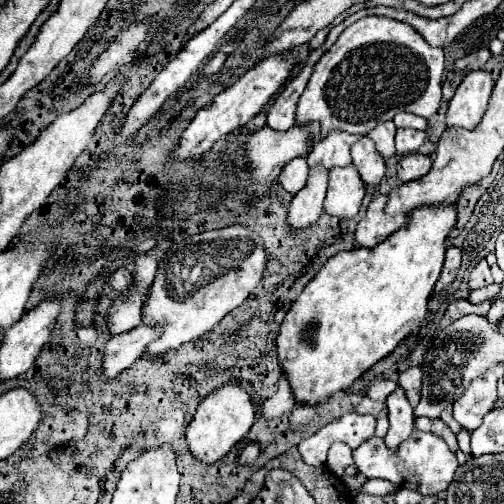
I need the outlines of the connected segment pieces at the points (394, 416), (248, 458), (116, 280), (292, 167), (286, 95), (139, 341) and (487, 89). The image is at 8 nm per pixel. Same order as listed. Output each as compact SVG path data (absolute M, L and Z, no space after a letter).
M396 388L388 396L386 406L388 406L390 428L388 428L388 434L384 436L384 442L388 444L388 448L396 448L414 430L414 410L402 388Z
M250 442L242 452L240 452L240 458L238 458L238 462L244 466L244 464L252 464L256 458L258 458L258 454L260 454L260 446L258 446L258 442Z
M126 268L116 270L116 272L110 276L110 286L112 286L116 292L124 294L124 292L132 286L132 274L130 274Z
M302 156L290 160L290 162L282 168L282 172L280 172L280 176L278 176L280 184L282 184L284 190L290 192L290 194L300 192L300 190L304 188L304 184L306 184L306 178L308 178L308 164L306 164L306 158L302 158Z
M360 12L348 16L342 24L338 24L338 26L334 26L334 28L330 30L326 42L324 42L318 50L312 50L312 52L310 52L310 56L308 56L304 68L298 72L298 76L294 76L294 78L284 86L284 90L278 94L274 106L270 108L268 120L266 120L266 124L268 124L270 128L274 128L274 130L288 130L288 128L292 128L292 126L296 124L296 104L298 104L302 92L306 90L306 84L308 84L308 80L310 80L310 76L312 76L312 70L314 70L316 62L334 46L334 42L338 40L338 36L340 36L344 30L346 30L352 22L356 22L356 20L360 20L360 18L362 18Z
M144 322L132 328L132 332L112 336L104 348L104 374L114 378L122 370L130 368L156 336L160 336L160 328L148 328Z
M486 70L468 72L448 104L448 112L446 112L448 128L454 126L466 130L476 128L476 124L480 124L486 112L486 104L490 100L492 88L494 82Z

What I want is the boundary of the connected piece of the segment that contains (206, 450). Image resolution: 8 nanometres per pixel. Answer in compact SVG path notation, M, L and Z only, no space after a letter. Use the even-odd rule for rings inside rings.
M228 380L224 386L212 390L198 404L198 410L186 430L190 452L202 462L208 462L208 464L218 462L222 456L230 452L234 444L238 444L248 434L252 424L254 424L254 404L252 404L250 392L240 380Z

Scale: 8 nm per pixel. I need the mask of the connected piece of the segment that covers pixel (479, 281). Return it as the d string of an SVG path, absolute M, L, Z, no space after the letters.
M482 258L476 266L474 266L474 270L470 272L470 280L468 280L468 288L470 290L476 290L476 288L484 288L484 286L488 286L488 284L492 284L494 280L492 280L492 274L490 274L490 266L488 266L488 262Z

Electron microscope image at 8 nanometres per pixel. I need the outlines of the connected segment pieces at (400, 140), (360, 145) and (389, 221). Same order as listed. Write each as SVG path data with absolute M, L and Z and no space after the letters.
M398 130L396 132L396 152L400 156L418 152L424 138L426 138L426 132L420 132L420 130Z
M362 136L354 146L352 146L352 162L360 172L360 178L368 186L378 186L380 180L384 178L386 166L384 160L378 156L374 142L368 136Z
M382 194L370 202L366 218L362 218L360 224L356 226L356 242L360 246L372 248L372 246L380 244L382 240L386 240L392 232L408 226L410 216L388 216L384 212L386 202L388 202L386 194Z

